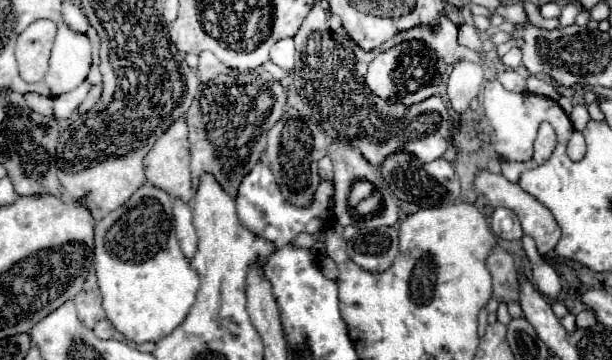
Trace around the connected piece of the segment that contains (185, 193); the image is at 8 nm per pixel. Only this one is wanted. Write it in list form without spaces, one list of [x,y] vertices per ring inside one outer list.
[[[185,117],[175,119],[165,133],[157,139],[157,143],[151,147],[151,151],[145,155],[145,175],[147,181],[173,197],[179,197],[183,201],[191,201],[195,197],[195,191],[191,189],[191,167],[189,167],[189,139],[187,139],[187,123]]]

